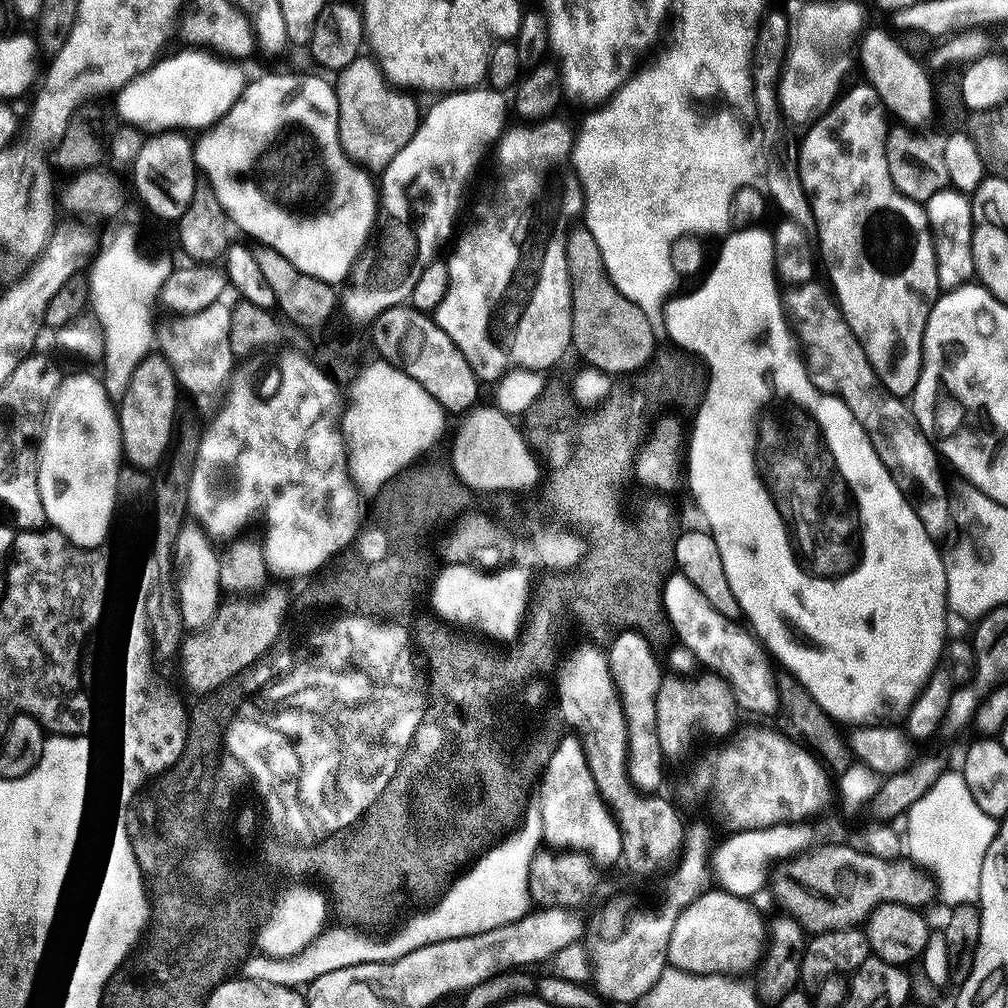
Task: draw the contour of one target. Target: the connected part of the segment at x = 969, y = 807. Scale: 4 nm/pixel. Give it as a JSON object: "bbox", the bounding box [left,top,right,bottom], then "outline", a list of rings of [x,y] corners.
{"bbox":[907,771,998,906],"outline":[[[963,771],[943,772],[938,782],[908,808],[907,820],[907,855],[913,864],[919,864],[931,874],[938,887],[939,899],[944,899],[948,906],[976,904],[980,898],[982,858],[986,858],[986,850],[990,850],[990,842],[994,842],[998,820],[974,802],[974,794],[970,794],[970,786],[966,786]]]}

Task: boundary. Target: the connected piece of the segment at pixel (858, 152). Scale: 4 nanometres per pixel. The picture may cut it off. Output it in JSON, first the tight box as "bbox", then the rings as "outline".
{"bbox":[798,82,942,398],"outline":[[[866,82],[859,83],[852,89],[849,87],[820,119],[805,131],[808,133],[805,134],[804,141],[799,141],[798,144],[800,181],[802,186],[808,189],[808,199],[812,201],[812,224],[814,229],[816,228],[814,240],[818,245],[818,256],[821,261],[824,259],[824,268],[828,271],[826,280],[836,297],[836,303],[840,305],[844,321],[850,326],[850,330],[854,330],[874,374],[880,379],[886,391],[901,398],[908,398],[918,386],[920,371],[924,365],[926,322],[930,318],[930,310],[935,306],[936,299],[942,294],[938,282],[938,266],[936,265],[936,242],[932,239],[932,227],[928,224],[925,205],[919,200],[911,200],[902,195],[894,186],[894,178],[890,178],[890,170],[886,166],[886,138],[890,127],[889,113],[878,98],[876,91]]]}

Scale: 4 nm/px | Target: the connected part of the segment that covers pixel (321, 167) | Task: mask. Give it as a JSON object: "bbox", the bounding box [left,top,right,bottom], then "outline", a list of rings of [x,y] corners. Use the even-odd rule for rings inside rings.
{"bbox":[195,72,378,286],"outline":[[[272,72],[269,76],[260,76],[254,79],[244,89],[243,95],[231,110],[227,113],[219,126],[214,126],[203,133],[204,136],[199,141],[195,141],[196,167],[206,177],[211,184],[218,202],[230,214],[230,218],[236,224],[241,233],[249,236],[249,241],[257,240],[257,245],[265,248],[272,248],[286,258],[302,274],[310,274],[322,282],[333,286],[340,286],[345,283],[342,274],[344,270],[354,270],[357,267],[356,259],[360,256],[360,251],[368,244],[368,227],[376,220],[376,208],[378,212],[378,188],[373,185],[368,188],[371,180],[369,169],[361,166],[357,161],[349,156],[340,141],[340,111],[338,110],[338,98],[336,97],[335,87],[328,84],[318,76],[290,76],[282,72]]]}

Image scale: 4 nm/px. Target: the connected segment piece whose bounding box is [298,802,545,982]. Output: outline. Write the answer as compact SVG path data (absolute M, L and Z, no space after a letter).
M538 802L529 803L525 807L523 819L518 827L509 831L503 838L505 840L501 844L494 845L485 856L478 857L476 865L469 872L467 870L461 871L444 889L439 899L428 906L433 906L433 908L428 908L425 912L410 917L397 932L392 932L389 936L384 936L379 940L378 937L371 936L368 932L355 932L352 928L330 929L331 927L329 927L322 931L312 943L306 945L299 953L301 978L312 982L315 981L317 976L327 972L339 974L345 968L358 966L359 964L390 963L390 961L398 960L424 946L441 944L443 940L458 940L467 936L477 936L495 928L505 928L507 924L512 924L515 920L520 920L523 916L528 915L530 911L530 897L528 894L530 866L532 865L532 859L535 858L537 852L541 851L542 845L545 843L542 806Z

